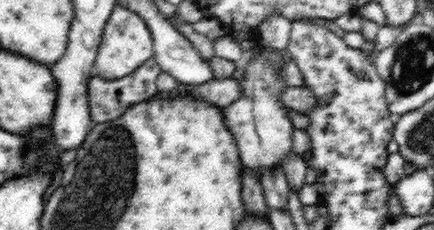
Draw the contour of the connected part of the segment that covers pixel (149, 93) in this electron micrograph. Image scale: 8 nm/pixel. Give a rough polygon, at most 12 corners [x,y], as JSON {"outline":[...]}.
{"outline":[[150,57],[130,76],[88,83],[93,124],[157,94],[159,63]]}

